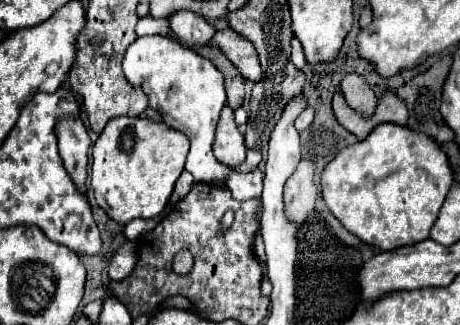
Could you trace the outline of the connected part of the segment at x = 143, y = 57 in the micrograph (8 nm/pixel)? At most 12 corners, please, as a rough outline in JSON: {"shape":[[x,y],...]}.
{"shape":[[142,36],[124,56],[164,122],[190,138],[186,170],[256,198],[262,174],[212,154],[226,104],[218,68],[168,36]]}

